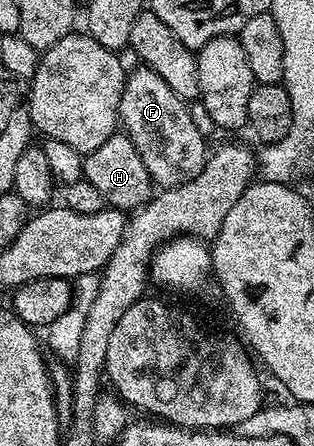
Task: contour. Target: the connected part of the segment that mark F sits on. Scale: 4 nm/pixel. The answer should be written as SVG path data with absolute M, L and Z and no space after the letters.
M142 65L136 68L128 74L121 93L119 122L122 130L133 141L137 153L141 153L141 161L145 161L145 169L149 169L149 177L156 188L184 185L197 177L206 165L208 140L197 133L190 106L179 99L153 69Z

